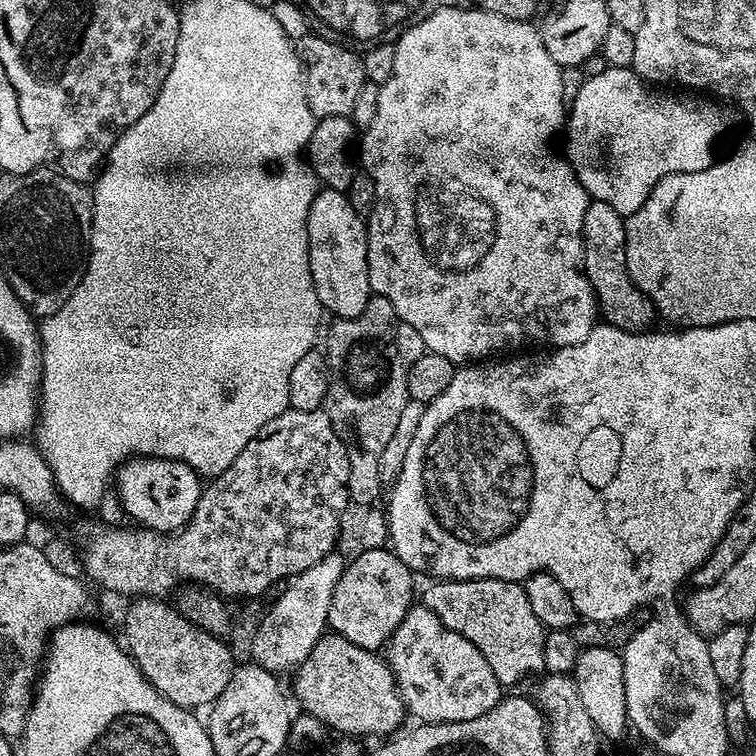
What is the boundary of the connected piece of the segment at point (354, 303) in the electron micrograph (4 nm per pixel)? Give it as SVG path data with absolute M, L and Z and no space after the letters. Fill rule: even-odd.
M321 187L310 202L306 218L308 235L308 265L312 275L312 289L318 294L318 302L325 313L333 312L333 317L345 320L362 312L366 302L373 295L368 273L368 226L365 217L350 206L347 195L339 188Z

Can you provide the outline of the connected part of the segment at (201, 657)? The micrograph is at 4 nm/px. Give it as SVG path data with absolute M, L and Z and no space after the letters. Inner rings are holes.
M144 598L129 603L132 605L124 616L127 651L145 680L179 708L200 710L203 704L211 706L230 682L234 671L232 656L224 649L223 639L192 624L171 603L164 603L168 602L149 602Z

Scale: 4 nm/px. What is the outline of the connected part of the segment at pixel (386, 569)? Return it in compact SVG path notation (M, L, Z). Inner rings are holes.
M368 548L361 556L347 561L342 578L338 578L334 598L330 598L328 611L328 628L335 635L369 650L385 647L398 622L414 603L412 569L406 567L395 552L384 548Z

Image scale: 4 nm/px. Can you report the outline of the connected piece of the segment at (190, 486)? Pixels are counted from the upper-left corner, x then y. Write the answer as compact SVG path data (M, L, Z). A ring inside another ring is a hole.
M134 456L119 465L114 476L114 488L120 491L120 500L124 503L124 508L137 520L137 525L154 532L172 534L191 520L200 501L202 477L189 464L183 464L180 460L167 460L161 456Z

